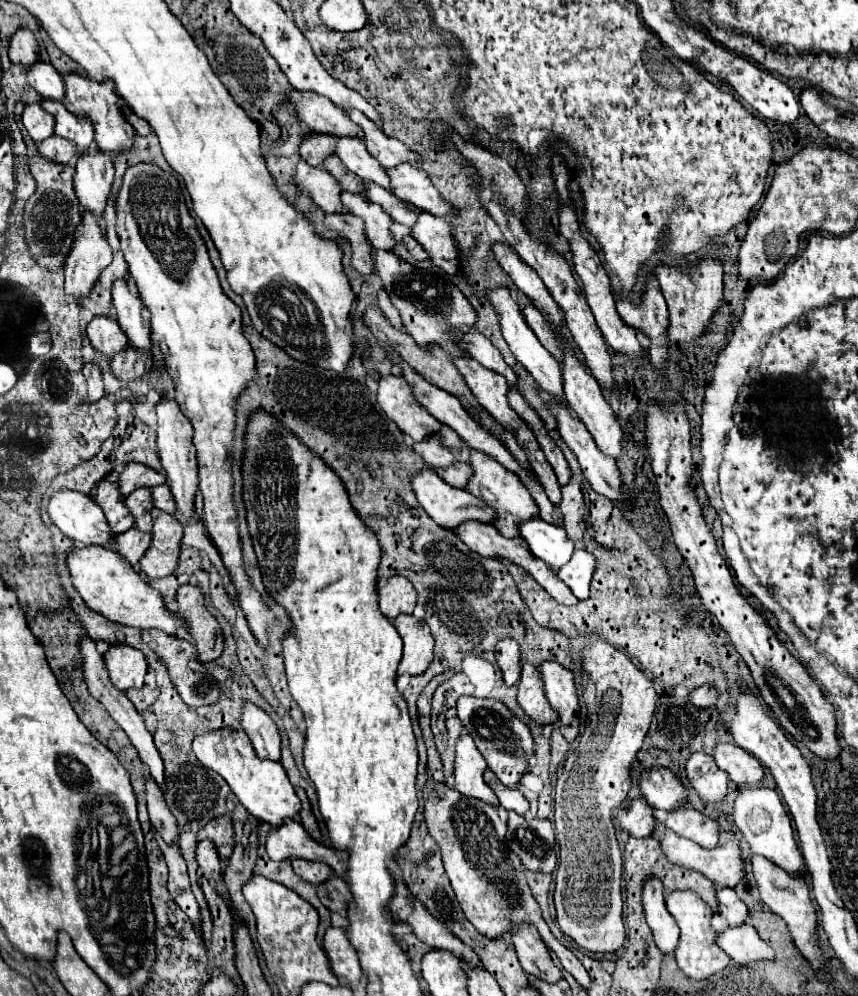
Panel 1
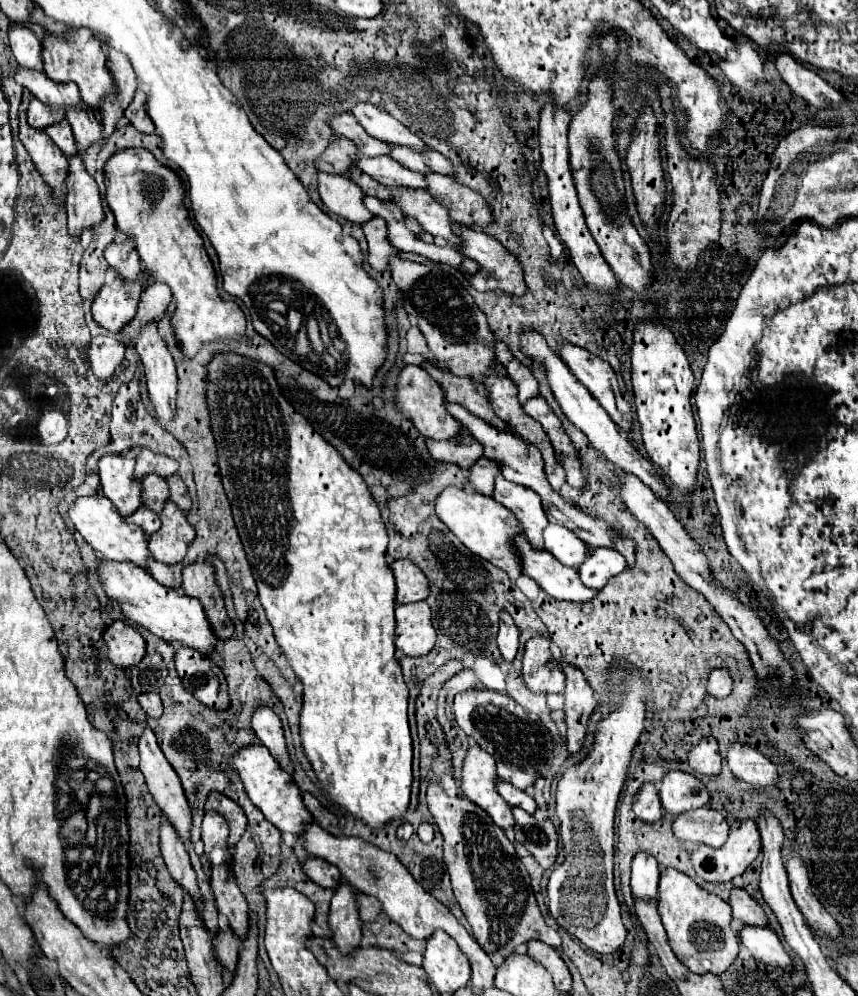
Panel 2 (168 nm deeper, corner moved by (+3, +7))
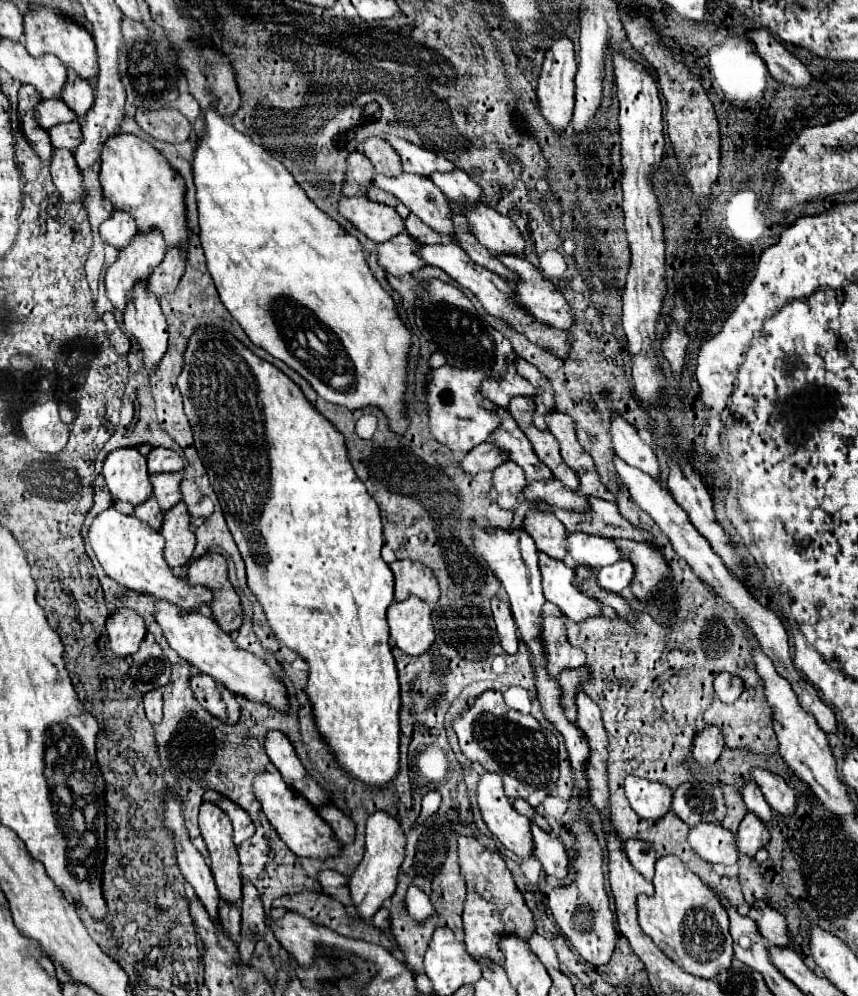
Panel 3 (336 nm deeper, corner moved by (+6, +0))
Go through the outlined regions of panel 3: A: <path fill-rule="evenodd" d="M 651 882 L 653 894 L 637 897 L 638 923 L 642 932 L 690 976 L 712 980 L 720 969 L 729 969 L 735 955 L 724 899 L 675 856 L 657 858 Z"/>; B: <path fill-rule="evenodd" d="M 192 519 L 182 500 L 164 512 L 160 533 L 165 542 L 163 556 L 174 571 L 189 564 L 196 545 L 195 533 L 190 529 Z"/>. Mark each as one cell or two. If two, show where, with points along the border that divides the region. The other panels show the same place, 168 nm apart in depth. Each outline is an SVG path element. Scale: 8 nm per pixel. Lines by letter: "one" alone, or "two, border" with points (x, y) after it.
A: one
B: one

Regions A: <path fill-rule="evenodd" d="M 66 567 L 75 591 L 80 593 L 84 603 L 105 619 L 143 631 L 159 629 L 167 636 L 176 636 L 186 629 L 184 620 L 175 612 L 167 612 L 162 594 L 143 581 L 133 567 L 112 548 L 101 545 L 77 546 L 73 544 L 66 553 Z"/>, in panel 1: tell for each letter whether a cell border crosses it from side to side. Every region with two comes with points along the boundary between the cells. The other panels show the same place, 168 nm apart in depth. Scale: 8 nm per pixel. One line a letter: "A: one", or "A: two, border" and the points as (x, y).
A: one

